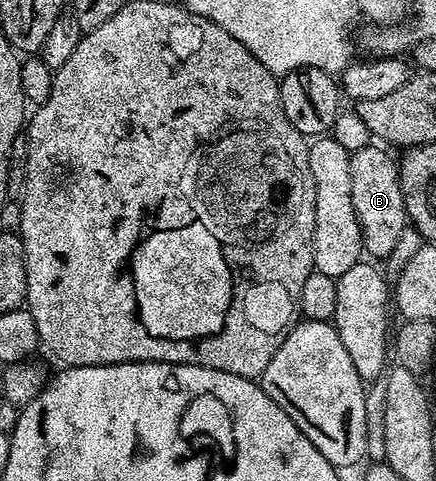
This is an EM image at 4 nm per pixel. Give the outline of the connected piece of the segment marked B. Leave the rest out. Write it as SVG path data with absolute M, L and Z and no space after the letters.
M373 142L352 153L350 158L350 198L354 202L354 214L358 214L364 252L379 258L391 254L402 230L410 224L402 198L400 165L395 159L392 161L391 154L387 147Z

